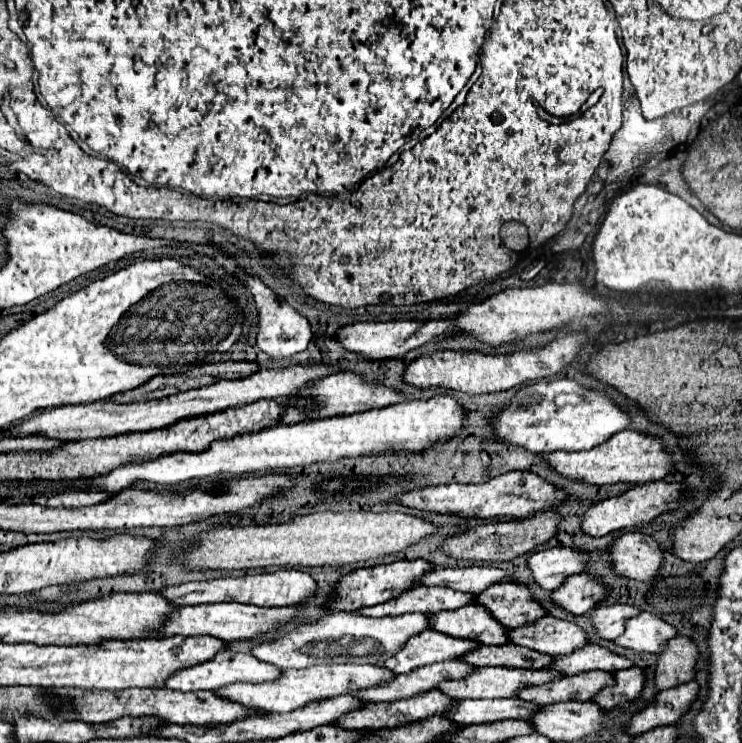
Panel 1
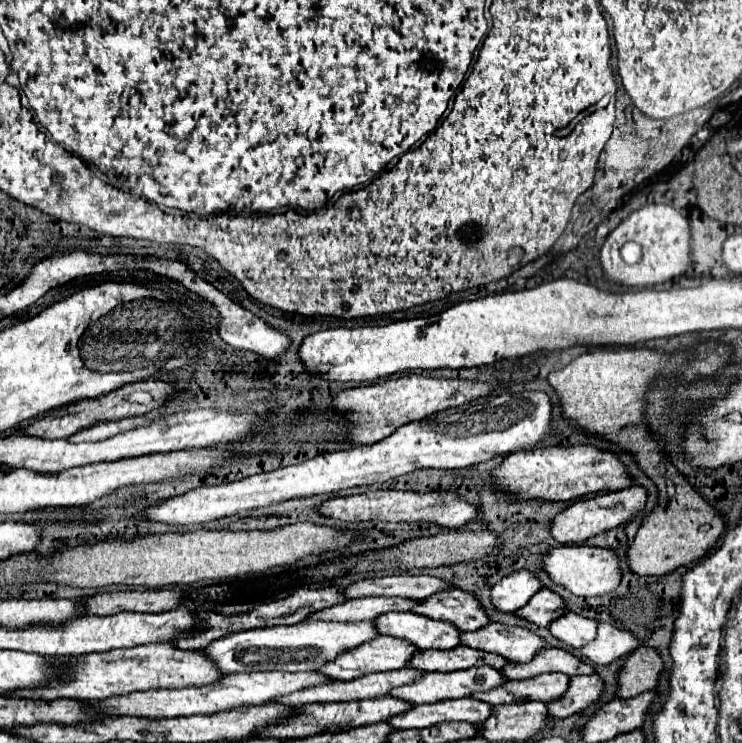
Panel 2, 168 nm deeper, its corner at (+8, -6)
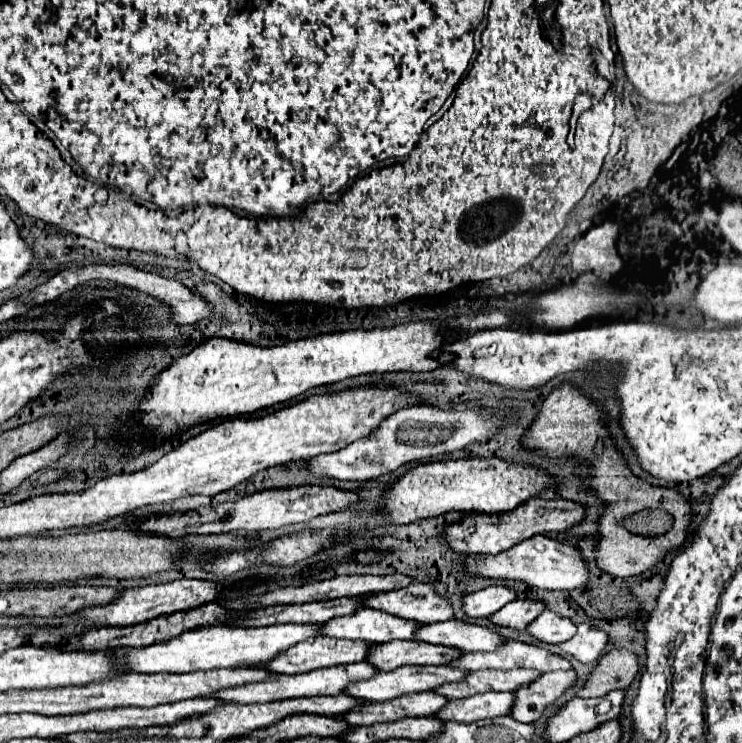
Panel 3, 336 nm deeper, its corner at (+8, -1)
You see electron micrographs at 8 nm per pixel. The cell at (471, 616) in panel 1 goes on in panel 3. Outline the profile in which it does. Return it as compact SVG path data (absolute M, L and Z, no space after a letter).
M358 609L358 613L326 621L322 625L322 635L366 643L386 643L392 639L414 639L416 629L416 621L404 621L374 609Z

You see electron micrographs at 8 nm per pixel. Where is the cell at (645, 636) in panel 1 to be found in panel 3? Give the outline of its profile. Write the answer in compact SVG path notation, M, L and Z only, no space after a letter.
M578 623L576 635L570 641L560 643L558 647L564 653L570 653L580 663L596 663L604 655L606 643L608 643L608 637L604 631L592 627L590 623Z

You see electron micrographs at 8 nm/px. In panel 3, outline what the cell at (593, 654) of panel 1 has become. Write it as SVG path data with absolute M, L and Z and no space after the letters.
M502 643L496 651L490 653L464 653L464 657L454 659L450 665L466 669L466 671L480 671L480 669L538 669L540 673L556 671L556 669L570 669L572 665L546 651L544 647L526 645L526 643Z

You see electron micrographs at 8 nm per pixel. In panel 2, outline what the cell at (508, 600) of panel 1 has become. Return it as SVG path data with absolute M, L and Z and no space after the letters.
M444 590L426 600L422 600L412 612L424 614L436 620L448 620L456 624L460 630L480 630L492 620L486 616L484 606L474 594L466 594L464 590Z

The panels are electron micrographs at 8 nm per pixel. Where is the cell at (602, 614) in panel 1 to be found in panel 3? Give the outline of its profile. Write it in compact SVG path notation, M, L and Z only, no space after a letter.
M544 611L526 627L526 633L540 643L562 643L576 633L576 625L552 611Z

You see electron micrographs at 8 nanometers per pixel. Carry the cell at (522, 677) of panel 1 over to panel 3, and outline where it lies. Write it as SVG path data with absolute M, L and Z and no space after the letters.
M406 665L406 667L398 667L394 671L388 671L388 673L378 673L368 681L354 681L344 689L344 693L352 695L356 699L364 699L364 701L390 701L390 699L410 695L410 693L432 691L438 685L460 681L464 677L466 677L466 671L452 669L446 665L438 665L438 667L434 667L434 665Z

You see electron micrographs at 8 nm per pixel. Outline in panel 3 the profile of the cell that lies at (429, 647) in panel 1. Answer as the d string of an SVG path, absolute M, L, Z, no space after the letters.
M314 637L314 641L302 641L294 649L286 649L282 657L274 657L270 665L254 665L260 669L270 669L270 673L298 675L322 667L334 667L344 663L366 661L368 643L348 641L334 637Z

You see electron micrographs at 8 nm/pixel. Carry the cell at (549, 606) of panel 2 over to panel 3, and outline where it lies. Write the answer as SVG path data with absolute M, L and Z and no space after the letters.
M516 599L516 601L504 605L504 609L492 613L488 617L488 621L494 623L494 625L500 625L500 627L510 627L510 629L524 631L542 611L544 611L542 601Z

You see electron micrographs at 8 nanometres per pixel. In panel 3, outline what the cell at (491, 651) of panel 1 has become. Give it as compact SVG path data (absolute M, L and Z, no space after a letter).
M390 641L370 647L370 665L380 671L394 671L402 665L446 665L452 659L460 657L460 649L426 645L422 641Z

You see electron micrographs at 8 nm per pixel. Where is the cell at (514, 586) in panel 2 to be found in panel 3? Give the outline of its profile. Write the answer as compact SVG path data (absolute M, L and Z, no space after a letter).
M492 585L492 587L486 587L482 591L468 593L466 597L462 597L462 607L468 617L476 619L476 617L492 615L494 611L502 609L506 603L510 603L514 599L516 599L514 591L510 591L502 585Z

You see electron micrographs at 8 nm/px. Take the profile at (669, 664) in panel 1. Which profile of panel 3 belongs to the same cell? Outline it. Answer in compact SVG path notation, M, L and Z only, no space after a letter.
M626 649L606 651L590 671L578 697L602 697L614 689L628 689L638 673L638 659Z

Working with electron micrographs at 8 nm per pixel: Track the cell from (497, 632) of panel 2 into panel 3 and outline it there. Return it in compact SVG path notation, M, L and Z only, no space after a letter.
M442 621L442 623L426 623L416 631L416 639L432 645L456 647L460 651L492 651L502 645L502 639L492 633L488 627L480 627L468 621Z

